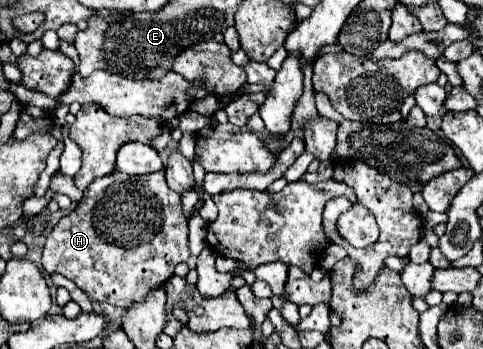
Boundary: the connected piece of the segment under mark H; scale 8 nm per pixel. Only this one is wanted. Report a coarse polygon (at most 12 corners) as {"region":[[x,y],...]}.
{"region":[[95,179],[43,269],[131,307],[191,257],[181,195]]}

